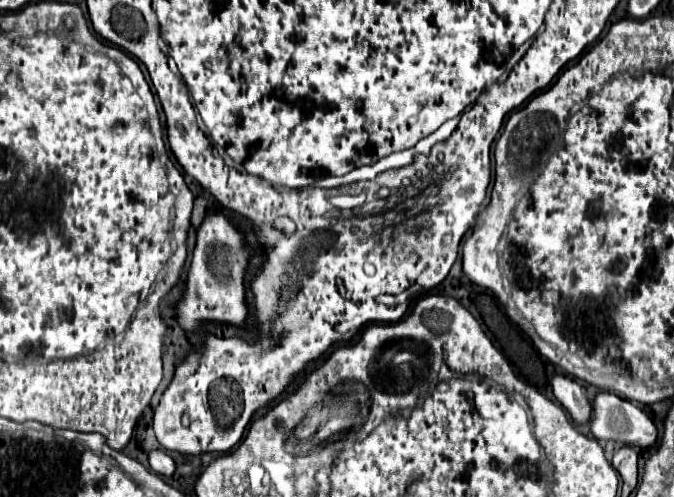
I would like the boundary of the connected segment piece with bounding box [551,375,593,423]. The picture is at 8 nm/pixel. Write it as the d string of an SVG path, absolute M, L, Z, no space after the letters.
M555 375L551 379L551 387L559 403L569 411L575 423L587 423L591 419L591 401L583 395L583 389L573 379L565 379L563 375Z

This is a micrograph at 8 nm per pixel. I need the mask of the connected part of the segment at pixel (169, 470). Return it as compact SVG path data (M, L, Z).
M155 449L149 453L149 465L155 473L165 475L165 477L171 477L175 473L175 461L161 449Z

